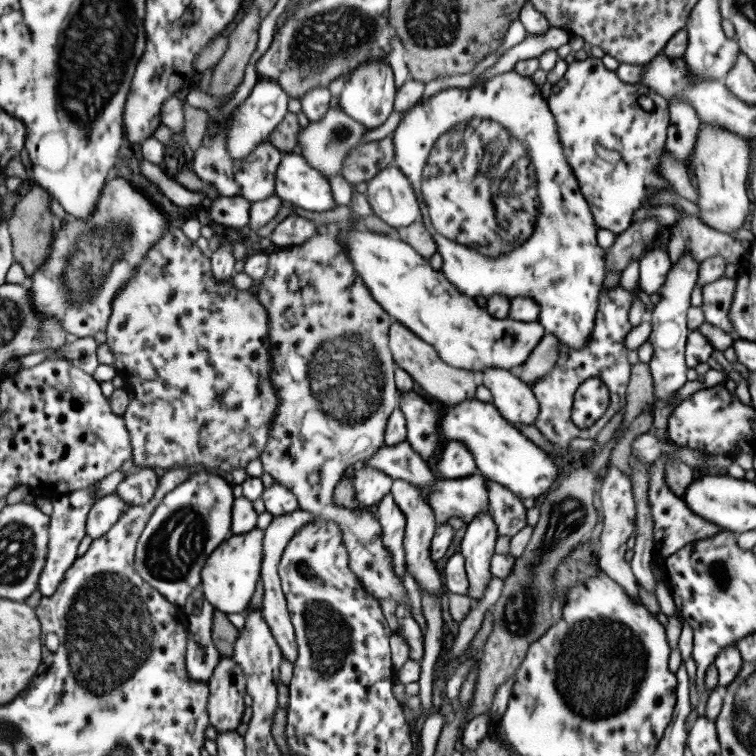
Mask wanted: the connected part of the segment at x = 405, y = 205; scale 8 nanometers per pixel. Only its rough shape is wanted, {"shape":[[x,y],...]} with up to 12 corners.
{"shape":[[390,164],[367,182],[372,217],[398,229],[420,221],[412,183]]}

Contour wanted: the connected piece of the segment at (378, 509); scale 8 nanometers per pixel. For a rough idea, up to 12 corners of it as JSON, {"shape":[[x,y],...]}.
{"shape":[[390,494],[373,507],[384,550],[403,580],[406,519]]}

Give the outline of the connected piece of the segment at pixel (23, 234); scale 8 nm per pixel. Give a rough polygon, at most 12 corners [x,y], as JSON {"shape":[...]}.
{"shape":[[32,183],[7,220],[28,278],[50,260],[52,196]]}

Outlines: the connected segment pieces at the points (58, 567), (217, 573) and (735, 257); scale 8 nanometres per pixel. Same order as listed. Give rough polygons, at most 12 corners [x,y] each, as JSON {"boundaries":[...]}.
{"boundaries":[[[90,486],[53,499],[42,597],[57,591],[97,502]],[[264,531],[223,540],[201,570],[206,600],[244,614],[261,579]],[[682,211],[667,251],[673,264],[690,253],[699,264],[723,256],[738,264],[746,249],[732,235]]]}

